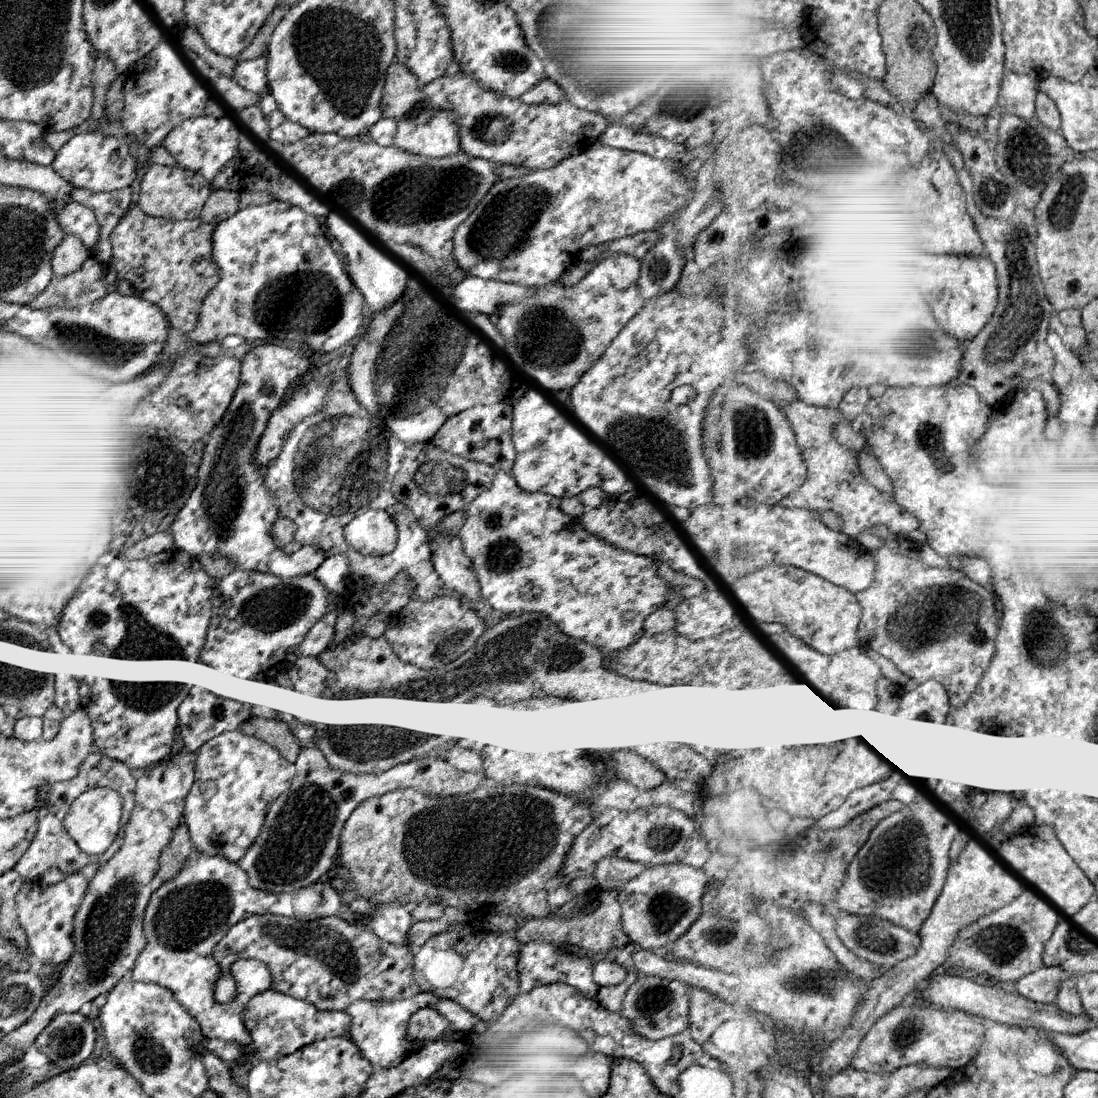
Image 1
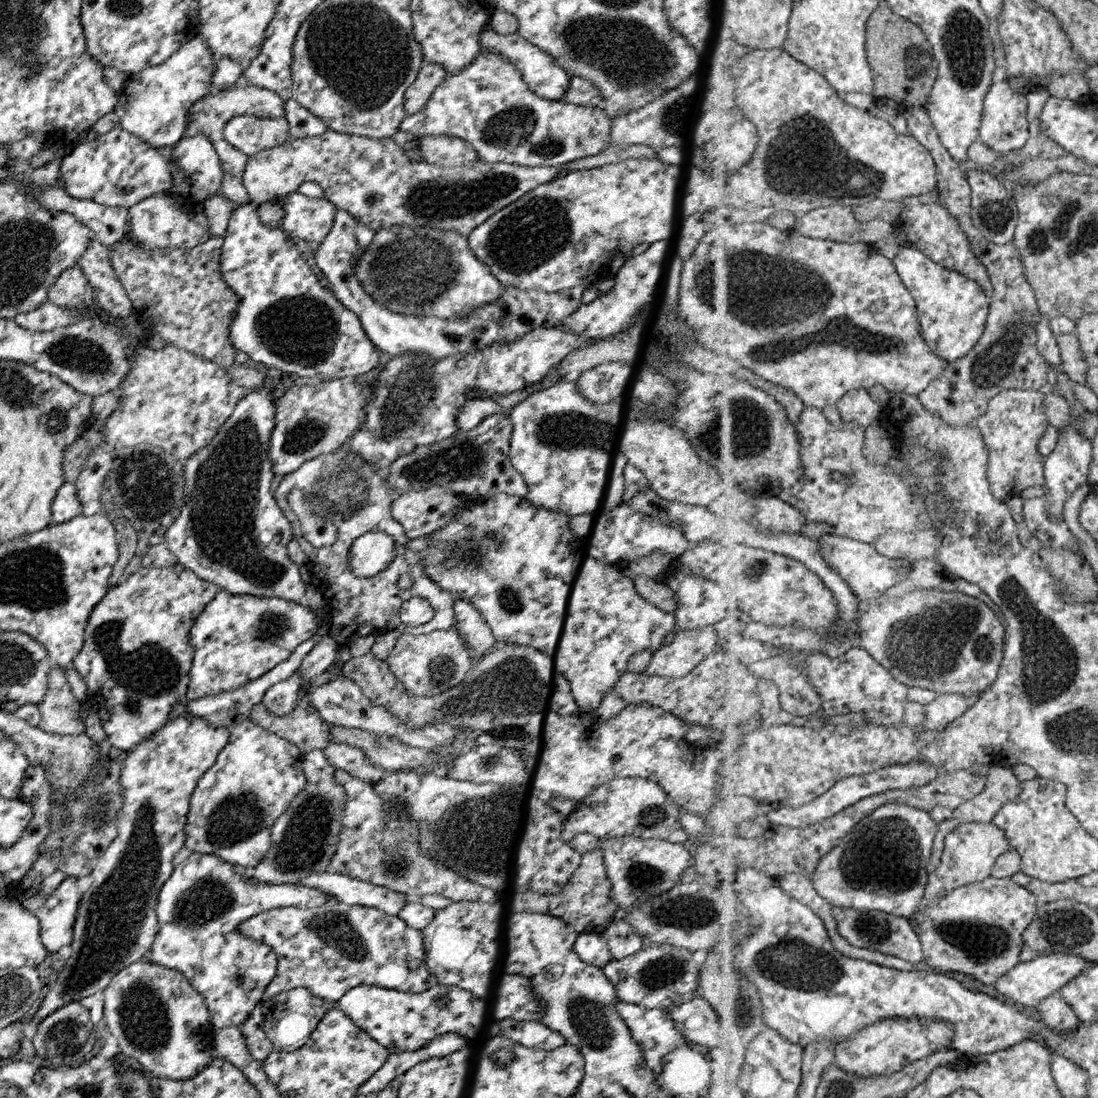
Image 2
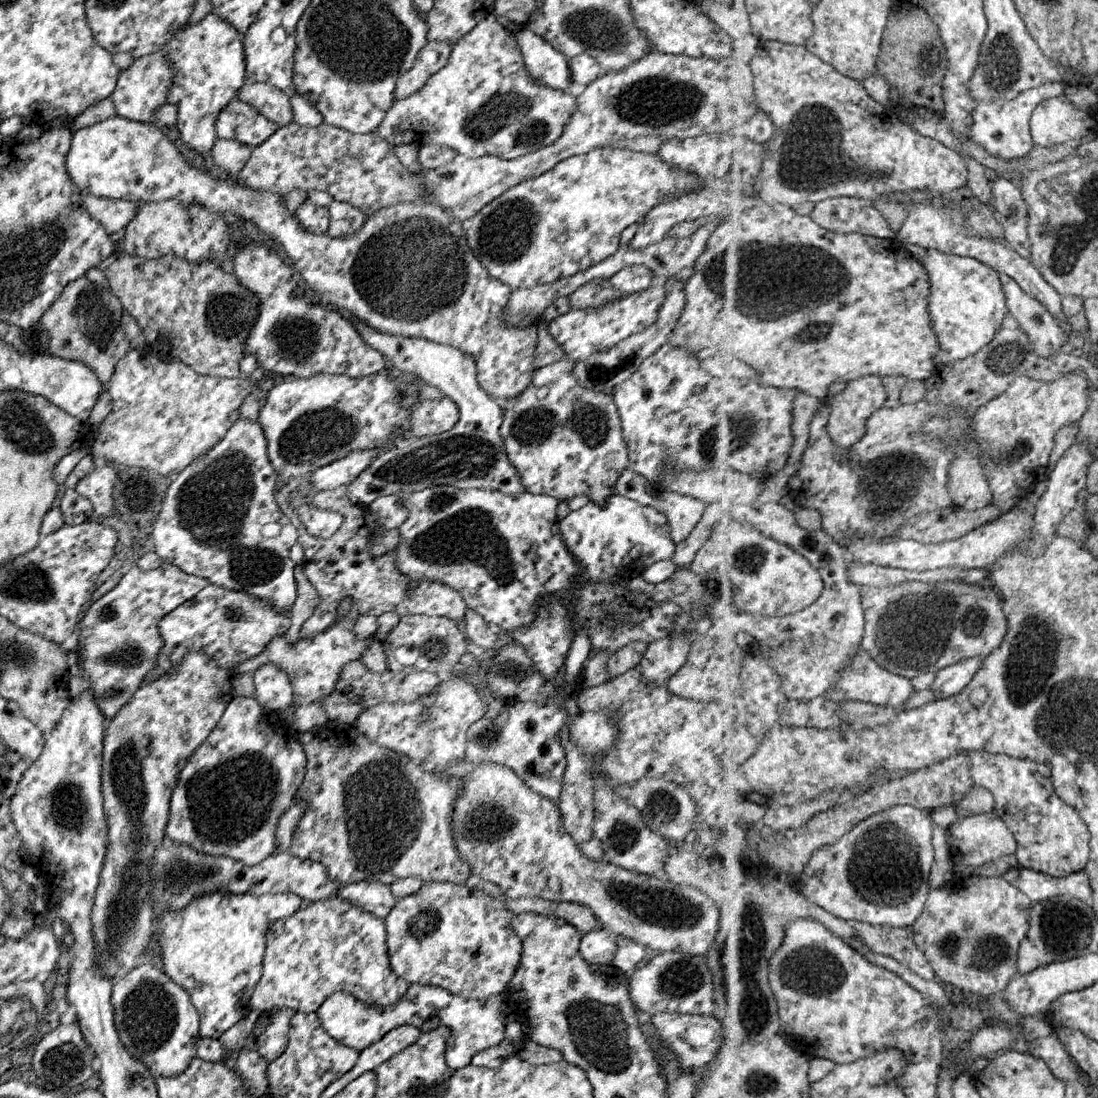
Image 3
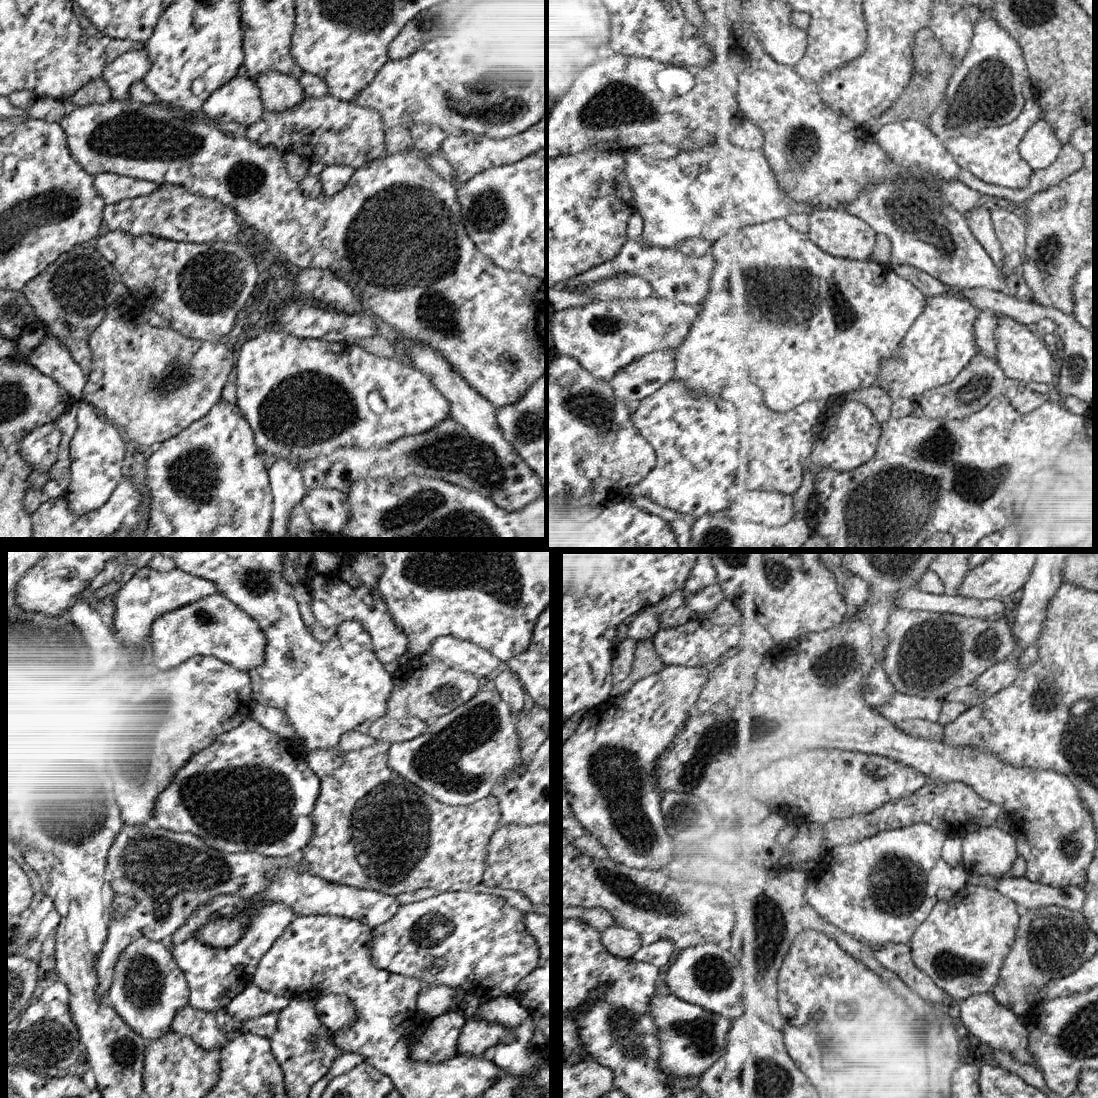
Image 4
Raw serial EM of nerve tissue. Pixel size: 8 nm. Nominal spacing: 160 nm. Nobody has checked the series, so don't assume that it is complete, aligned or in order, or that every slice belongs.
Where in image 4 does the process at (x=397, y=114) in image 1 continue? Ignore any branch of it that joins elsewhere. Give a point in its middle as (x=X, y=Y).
(x=428, y=25)

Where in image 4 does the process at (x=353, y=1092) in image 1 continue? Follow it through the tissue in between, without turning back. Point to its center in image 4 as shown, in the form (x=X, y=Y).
(x=304, y=1049)

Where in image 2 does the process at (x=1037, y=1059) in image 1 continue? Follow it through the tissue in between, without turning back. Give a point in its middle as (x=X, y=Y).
(x=1018, y=1083)

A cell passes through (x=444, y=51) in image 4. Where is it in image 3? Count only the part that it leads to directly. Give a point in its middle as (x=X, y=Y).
(x=482, y=104)

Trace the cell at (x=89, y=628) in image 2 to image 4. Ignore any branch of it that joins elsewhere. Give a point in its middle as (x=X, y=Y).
(x=151, y=593)

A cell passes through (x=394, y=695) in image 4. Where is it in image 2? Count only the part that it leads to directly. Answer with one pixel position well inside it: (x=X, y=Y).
(x=424, y=664)

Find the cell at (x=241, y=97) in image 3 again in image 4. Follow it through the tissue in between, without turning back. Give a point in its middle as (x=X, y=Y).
(x=278, y=92)

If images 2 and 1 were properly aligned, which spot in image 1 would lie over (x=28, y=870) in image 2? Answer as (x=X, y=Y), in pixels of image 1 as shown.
(x=24, y=879)

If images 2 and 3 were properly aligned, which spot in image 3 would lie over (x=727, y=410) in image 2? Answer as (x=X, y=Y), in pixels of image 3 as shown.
(x=726, y=404)

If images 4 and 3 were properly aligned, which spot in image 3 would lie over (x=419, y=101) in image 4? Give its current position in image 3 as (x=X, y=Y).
(x=427, y=133)

